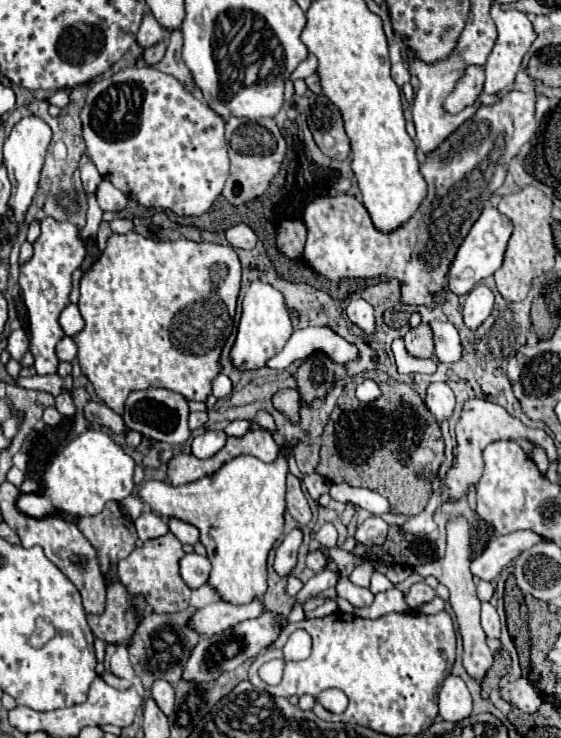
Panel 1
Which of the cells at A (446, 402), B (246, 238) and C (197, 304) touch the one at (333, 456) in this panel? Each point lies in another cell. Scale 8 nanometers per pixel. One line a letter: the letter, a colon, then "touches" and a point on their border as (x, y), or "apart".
A: touches (430, 412)
B: apart
C: apart

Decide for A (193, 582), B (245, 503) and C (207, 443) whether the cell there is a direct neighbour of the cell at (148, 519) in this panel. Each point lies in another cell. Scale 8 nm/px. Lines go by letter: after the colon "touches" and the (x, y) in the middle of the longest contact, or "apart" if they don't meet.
A: apart
B: touches (156, 513)
C: apart

